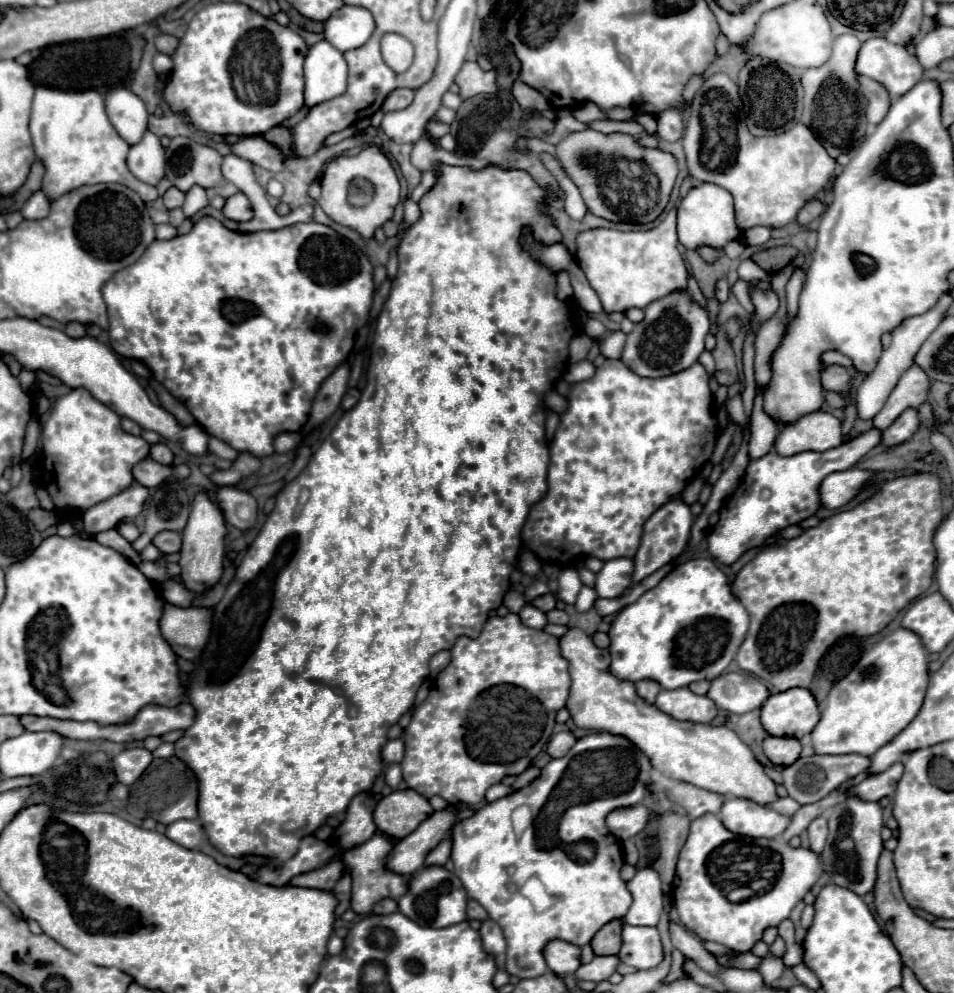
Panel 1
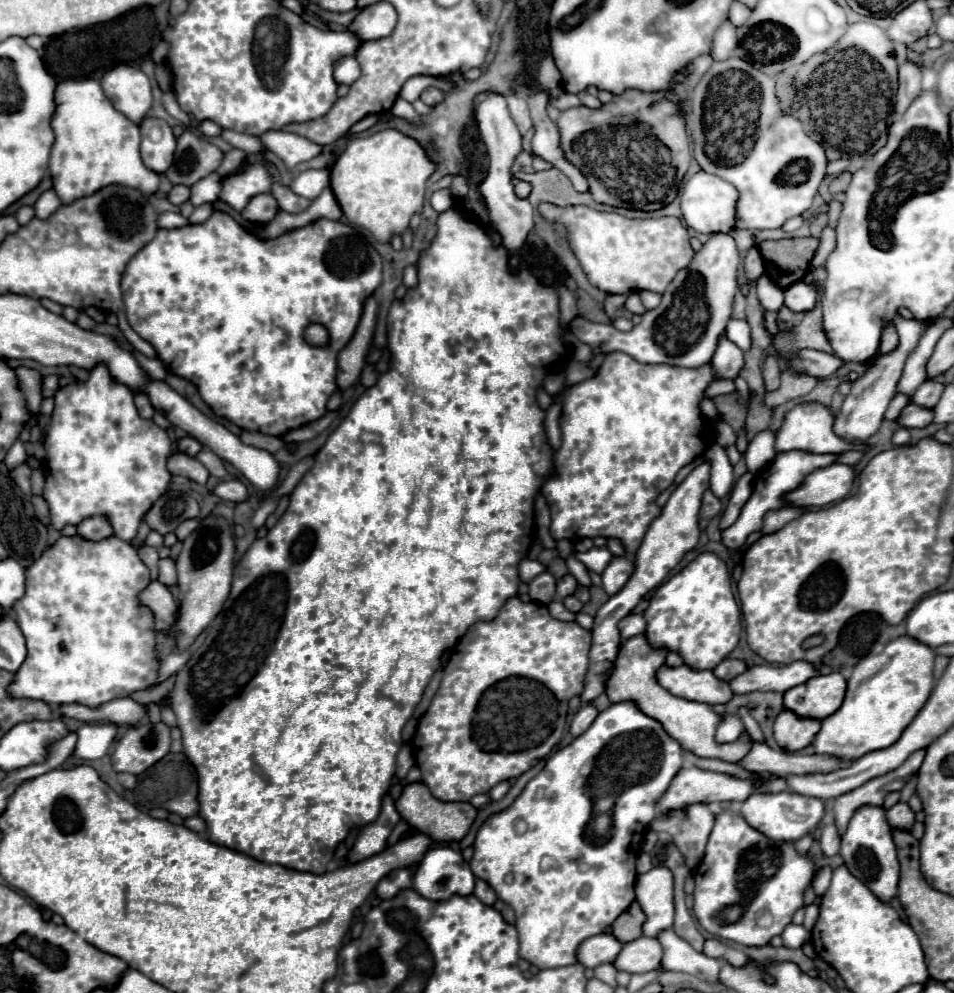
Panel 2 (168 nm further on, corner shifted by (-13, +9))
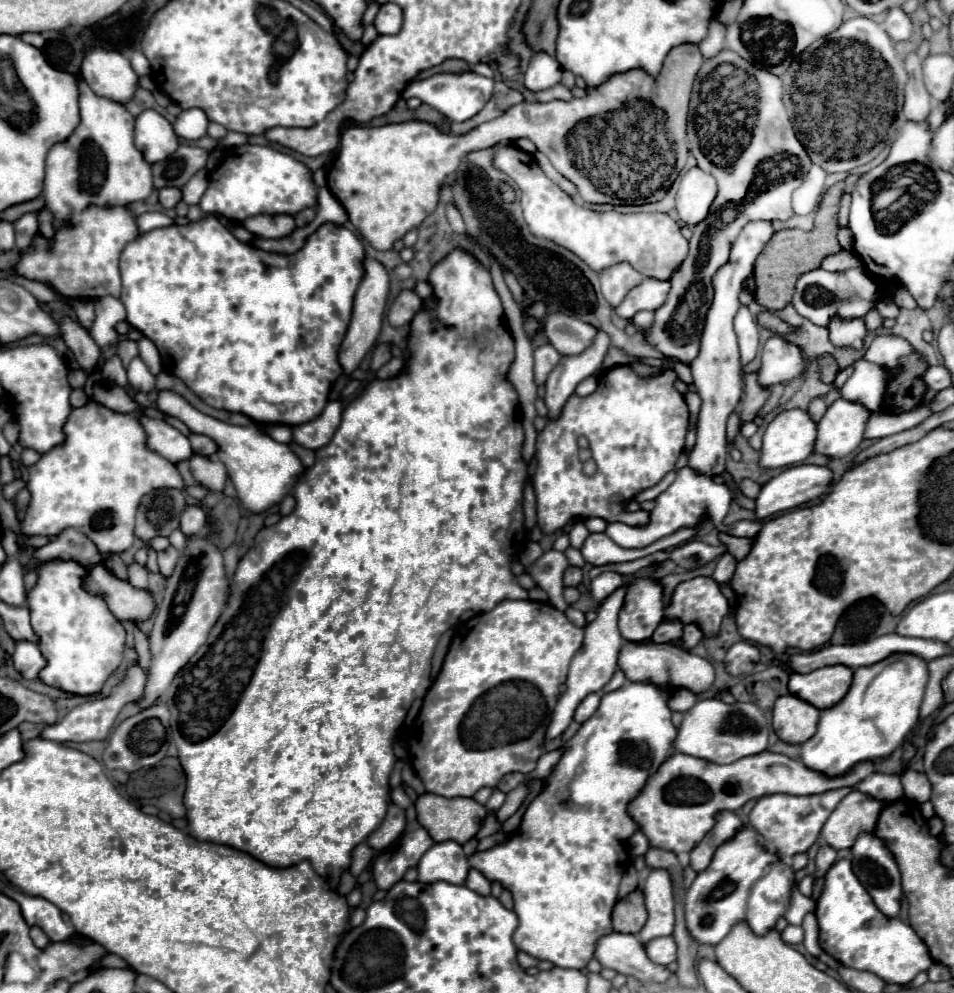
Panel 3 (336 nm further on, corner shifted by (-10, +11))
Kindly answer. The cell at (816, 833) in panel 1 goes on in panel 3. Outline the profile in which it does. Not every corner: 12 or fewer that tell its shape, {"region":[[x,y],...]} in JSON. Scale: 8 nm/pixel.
{"region":[[820,846],[816,876],[824,876],[836,860],[836,850]]}

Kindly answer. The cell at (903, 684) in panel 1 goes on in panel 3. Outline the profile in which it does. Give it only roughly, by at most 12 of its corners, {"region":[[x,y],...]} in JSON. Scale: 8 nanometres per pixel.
{"region":[[894,654],[820,712],[800,758],[826,776],[888,758],[914,730],[926,662]]}

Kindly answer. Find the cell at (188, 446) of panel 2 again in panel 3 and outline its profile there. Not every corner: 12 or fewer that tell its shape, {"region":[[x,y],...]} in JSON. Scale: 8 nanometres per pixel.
{"region":[[190,434],[190,446],[200,456],[212,456],[216,444],[202,434]]}

